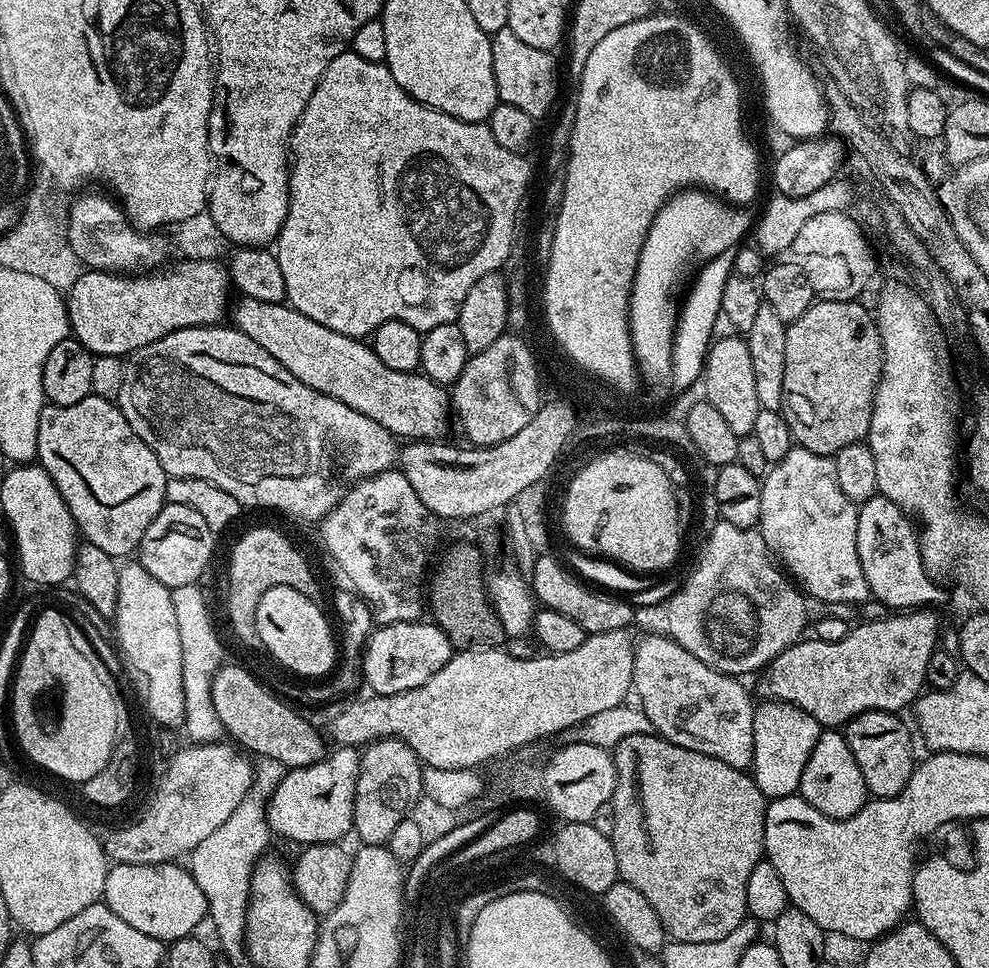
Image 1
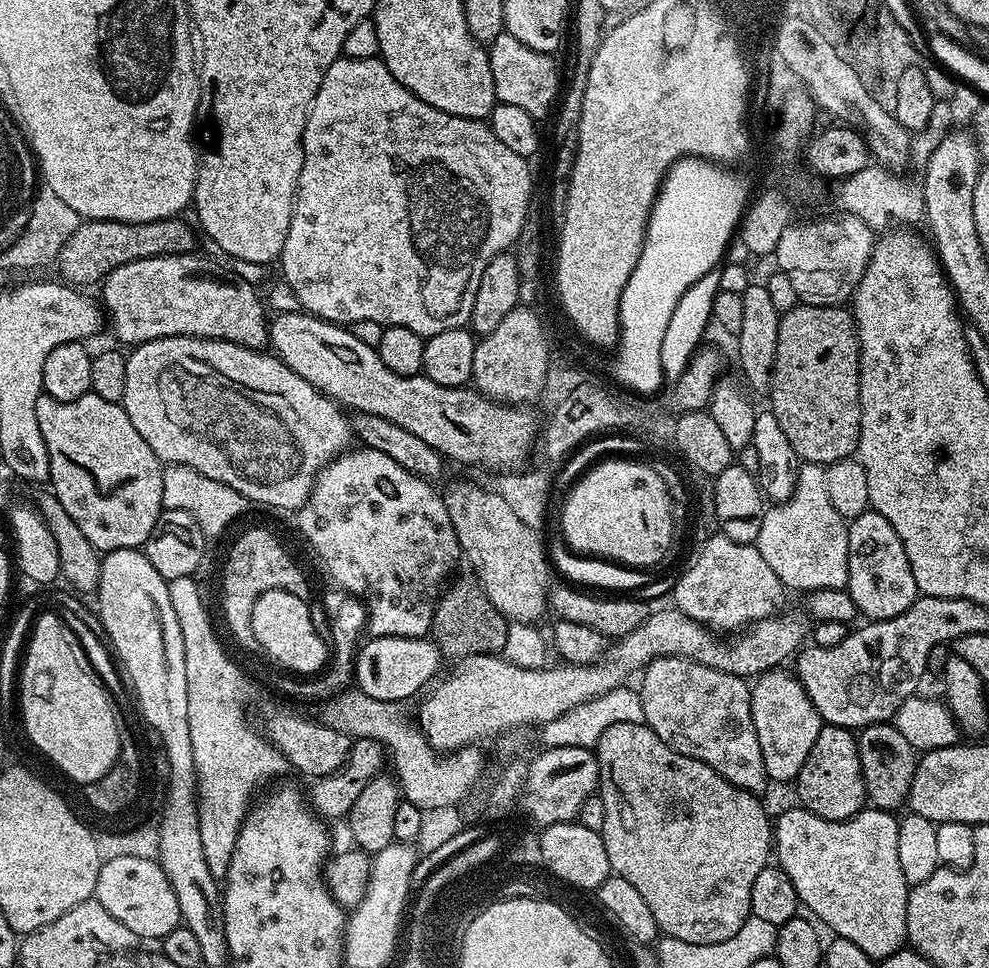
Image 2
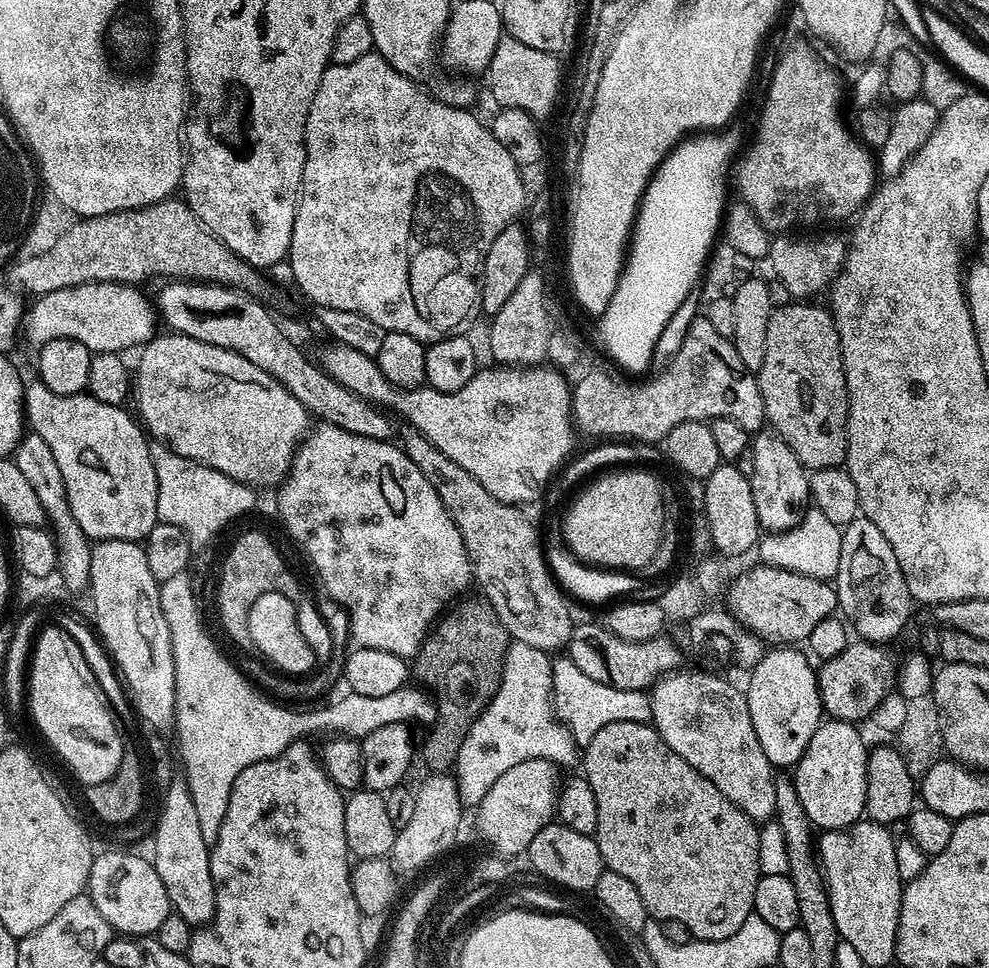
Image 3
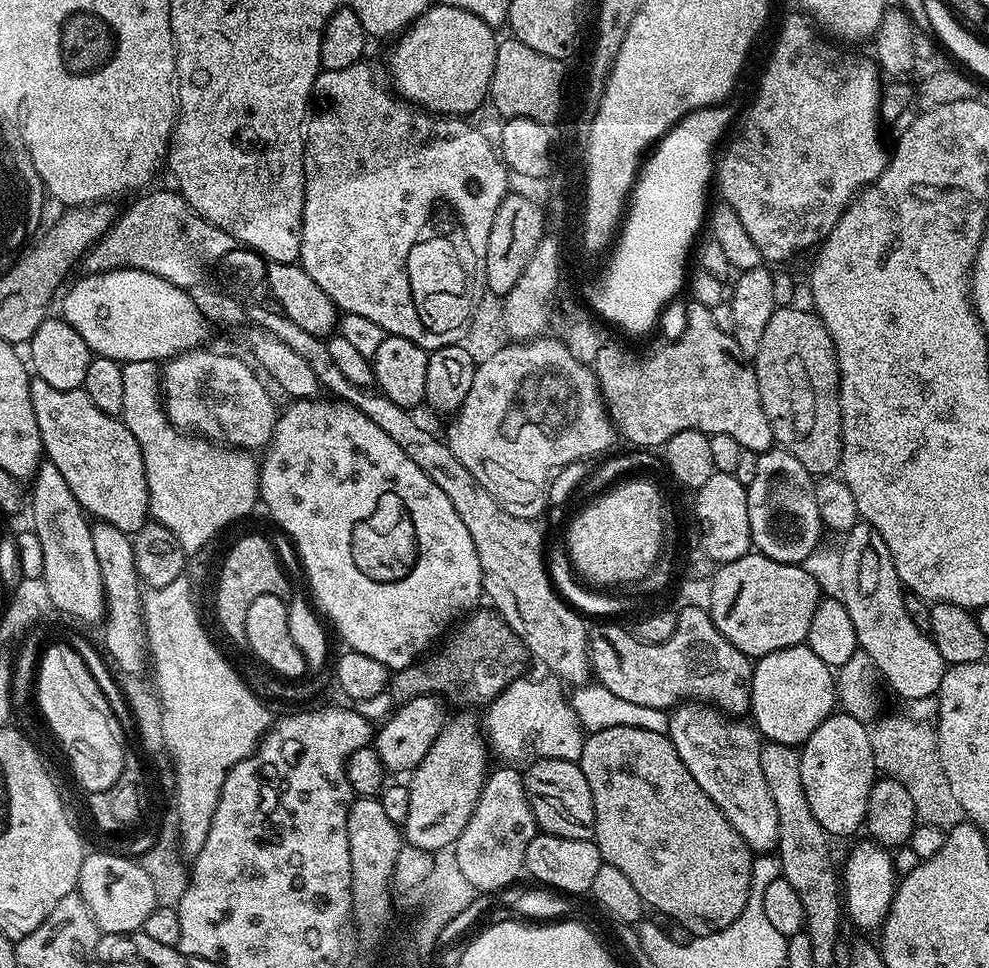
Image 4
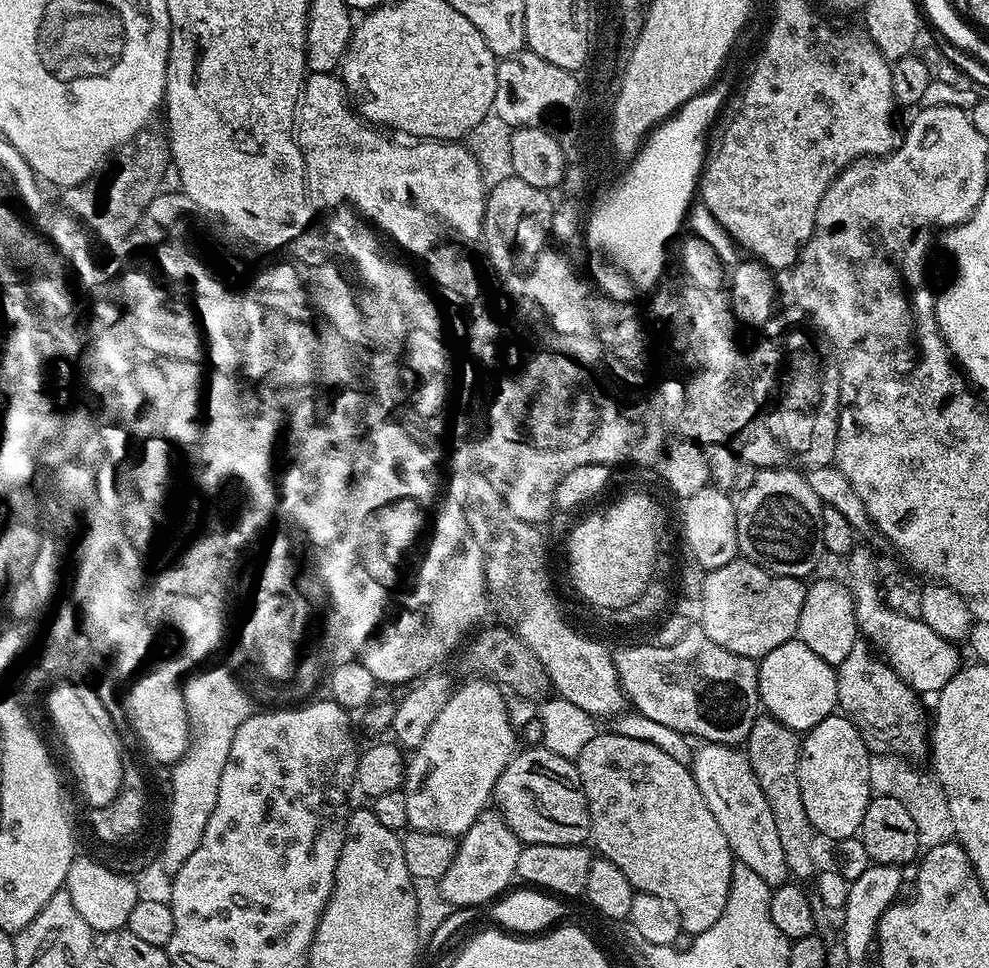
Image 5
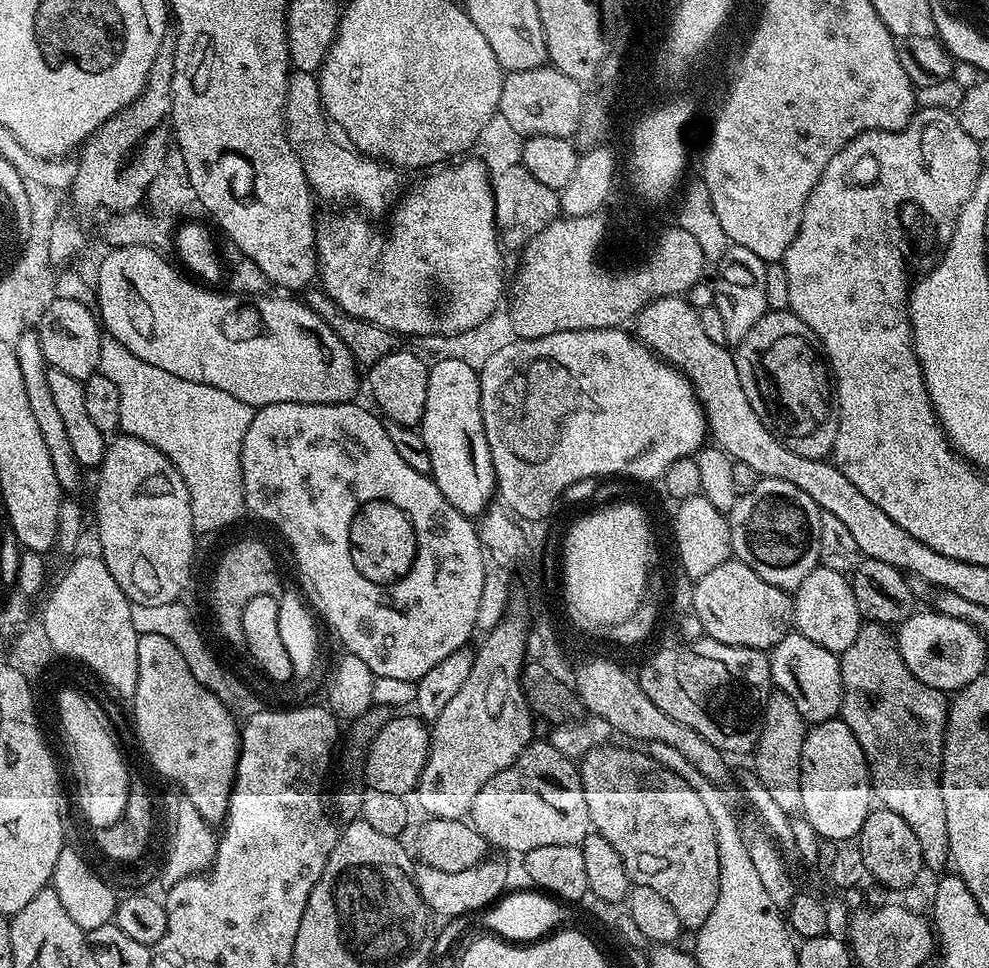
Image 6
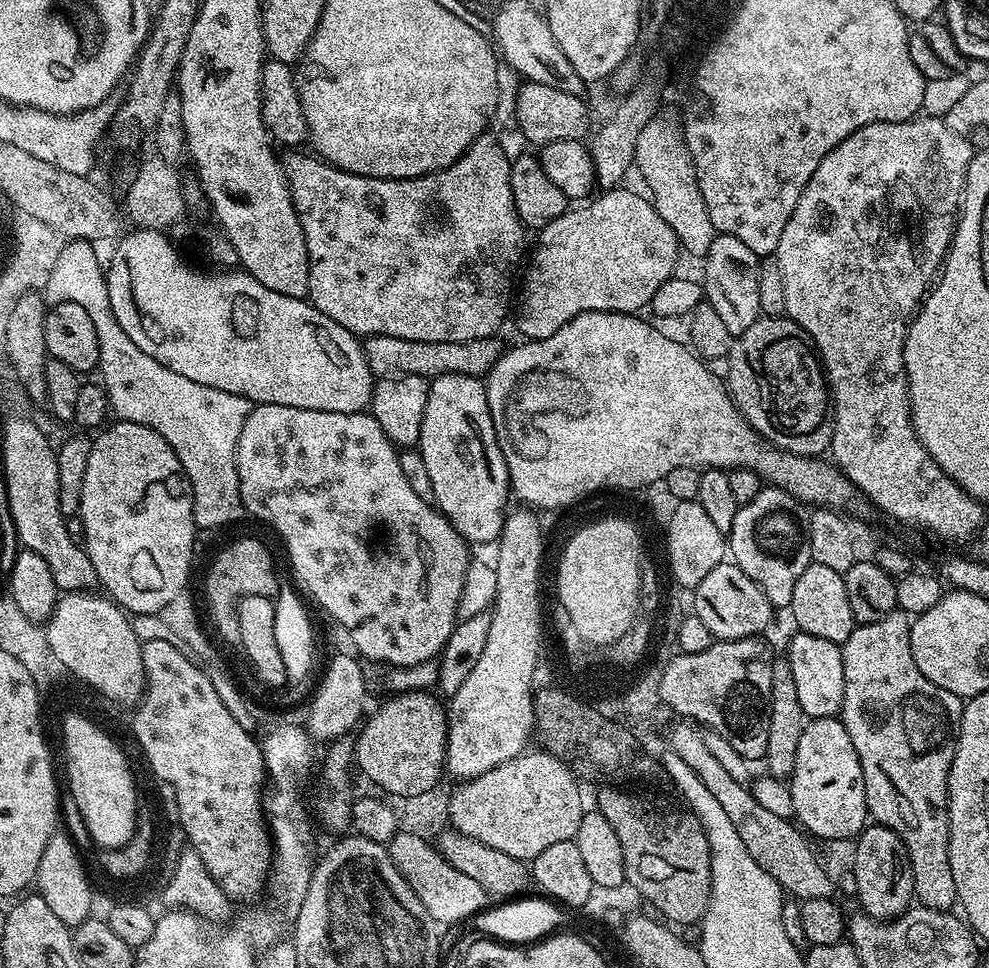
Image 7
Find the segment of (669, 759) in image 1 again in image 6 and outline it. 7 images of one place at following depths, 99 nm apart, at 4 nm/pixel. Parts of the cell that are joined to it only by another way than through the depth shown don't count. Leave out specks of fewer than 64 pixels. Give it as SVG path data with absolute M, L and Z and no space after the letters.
M609 742L600 748L590 750L586 755L580 757L578 767L582 782L582 794L586 794L586 810L590 810L592 828L599 832L602 838L606 838L606 842L610 842L610 846L614 846L614 850L618 850L618 858L622 858L622 866L626 866L629 881L633 885L648 886L655 893L662 894L663 898L666 898L666 901L674 906L674 911L678 914L685 929L698 930L701 928L706 922L706 918L710 918L710 910L714 910L714 902L718 902L720 871L718 870L718 834L714 830L714 818L710 818L710 810L706 810L698 790L694 790L682 778L678 778L678 774L674 774L674 770L658 763L653 756L648 755L647 751L635 752L632 748L619 748L616 742Z

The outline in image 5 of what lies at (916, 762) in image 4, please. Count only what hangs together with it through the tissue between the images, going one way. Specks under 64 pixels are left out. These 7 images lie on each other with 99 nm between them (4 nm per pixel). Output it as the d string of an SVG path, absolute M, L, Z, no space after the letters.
M880 752L872 756L870 782L873 795L896 797L903 803L918 827L921 849L927 850L951 841L955 835L953 819L950 818L949 803L946 802L945 792L942 791L939 781L933 775L925 776L903 760L903 757L890 752Z

